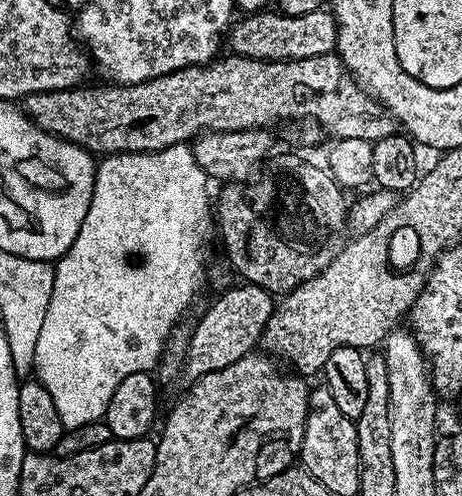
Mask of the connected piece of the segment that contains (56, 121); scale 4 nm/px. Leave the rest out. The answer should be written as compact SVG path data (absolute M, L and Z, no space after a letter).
M336 53L320 55L319 57L303 57L302 59L288 59L282 63L272 63L266 59L245 59L241 55L230 54L229 59L214 58L212 61L195 67L184 67L178 71L167 73L163 77L157 77L151 81L143 83L131 83L128 85L101 85L105 87L85 87L78 85L70 87L68 91L44 91L27 95L23 100L23 110L36 127L42 131L57 135L61 139L66 139L68 143L79 145L83 150L96 153L98 156L119 155L134 151L143 153L144 151L162 151L176 143L189 143L194 137L207 131L256 131L258 129L272 128L272 123L277 123L280 119L305 119L301 121L312 121L320 126L326 136L333 135L334 140L338 139L362 139L368 143L378 143L383 137L391 137L398 134L399 124L393 118L393 114L387 110L374 95L368 95L357 82L353 79L352 73L343 65L341 58Z

